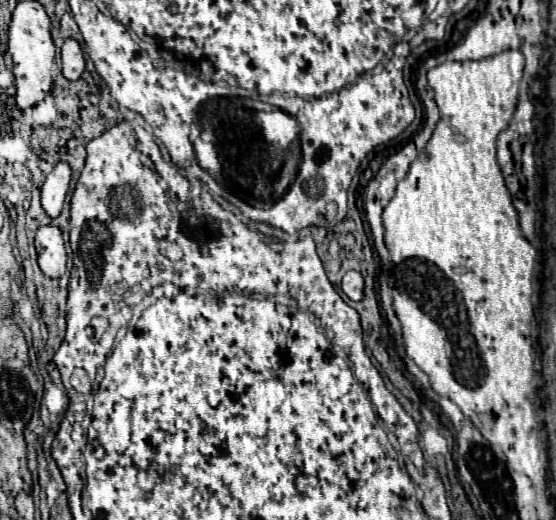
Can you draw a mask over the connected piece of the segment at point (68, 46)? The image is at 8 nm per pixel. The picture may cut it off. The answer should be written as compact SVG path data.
M67 38L63 42L61 60L63 60L63 76L67 80L79 80L85 70L85 60L83 60L83 52L81 52L81 46L77 44L77 40Z

